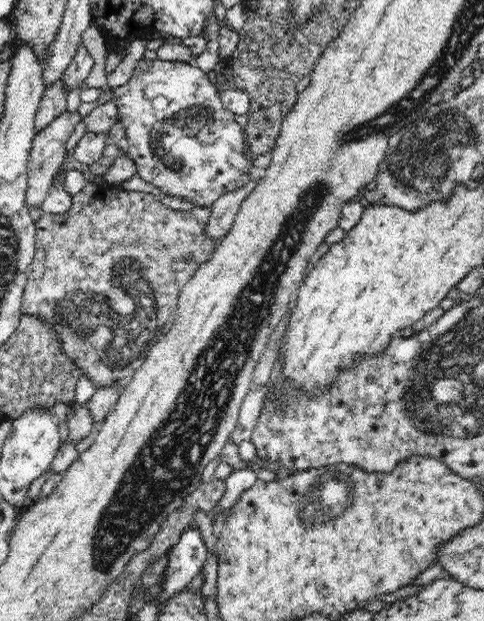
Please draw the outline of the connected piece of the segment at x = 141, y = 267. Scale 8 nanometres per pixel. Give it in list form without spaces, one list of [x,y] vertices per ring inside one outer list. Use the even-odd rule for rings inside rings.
[[[105,180],[100,184],[86,182],[82,191],[73,197],[72,207],[66,213],[56,215],[45,212],[37,222],[34,221],[36,228],[35,253],[28,265],[26,287],[22,293],[20,310],[23,314],[40,318],[42,322],[46,322],[46,325],[50,326],[50,329],[54,330],[54,334],[58,334],[62,354],[72,358],[75,365],[78,366],[78,371],[82,369],[90,377],[90,381],[95,384],[95,387],[104,389],[104,387],[114,384],[124,384],[128,379],[132,379],[134,372],[146,359],[150,347],[154,347],[154,343],[158,343],[158,339],[164,337],[168,333],[168,329],[171,328],[172,321],[176,319],[178,295],[180,295],[182,287],[190,281],[191,276],[202,263],[211,260],[216,242],[205,231],[205,225],[209,222],[210,215],[211,209],[206,207],[194,207],[190,210],[171,209],[150,193],[125,191],[120,185]]]

